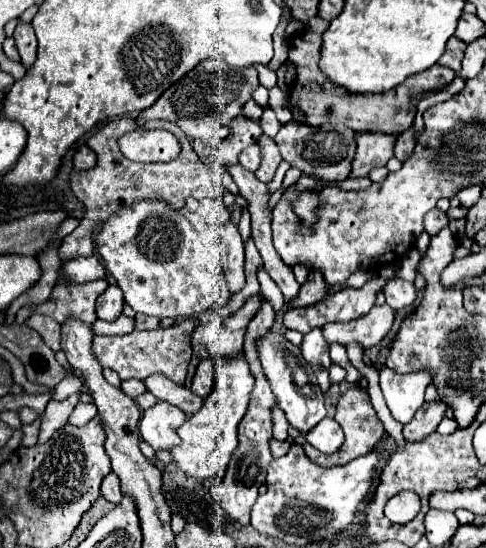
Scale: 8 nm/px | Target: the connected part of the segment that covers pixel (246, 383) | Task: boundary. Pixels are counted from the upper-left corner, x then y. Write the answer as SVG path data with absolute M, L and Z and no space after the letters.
M243 353L229 359L217 356L212 359L215 363L213 391L205 399L203 407L177 429L177 435L181 437L181 445L171 449L171 455L179 465L179 469L195 479L217 477L227 469L229 459L237 449L237 425L247 413L249 395L253 391L253 375L249 371Z

